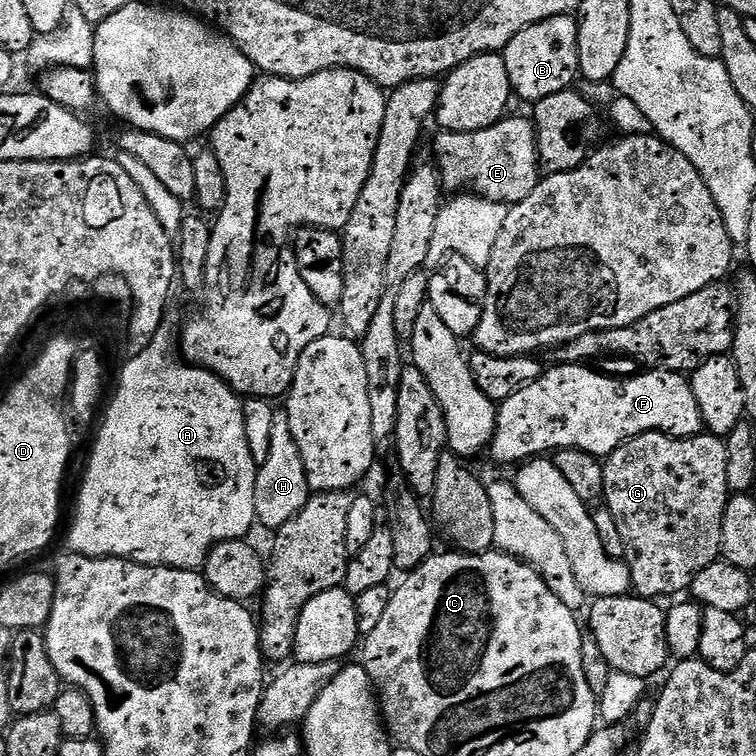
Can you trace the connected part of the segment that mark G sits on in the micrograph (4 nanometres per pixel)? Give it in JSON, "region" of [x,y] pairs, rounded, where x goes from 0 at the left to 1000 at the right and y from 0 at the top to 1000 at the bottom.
{"region":[[[856,571],[831,582],[798,610],[798,665],[807,675],[823,706],[825,741],[836,761],[840,787],[858,791],[889,788],[914,779],[918,765],[934,749],[954,739],[955,680],[960,680],[964,648],[960,638],[960,590],[954,578],[882,577],[878,571]]]}

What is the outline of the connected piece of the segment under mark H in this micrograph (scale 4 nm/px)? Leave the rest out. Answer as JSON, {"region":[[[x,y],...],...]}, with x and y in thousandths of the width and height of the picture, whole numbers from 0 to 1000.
{"region":[[[366,542],[360,560],[357,578],[357,601],[352,611],[339,620],[339,642],[336,643],[336,675],[343,697],[364,701],[378,696],[384,685],[389,685],[405,669],[410,647],[405,638],[405,616],[399,616],[399,601],[394,595],[394,585],[389,585],[389,574],[384,574],[384,558],[380,544]]]}

